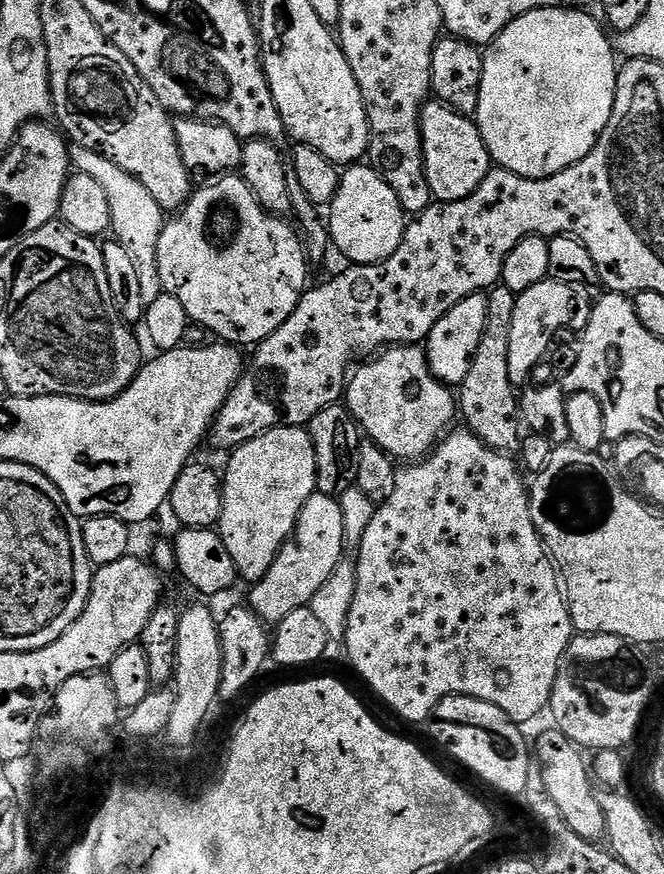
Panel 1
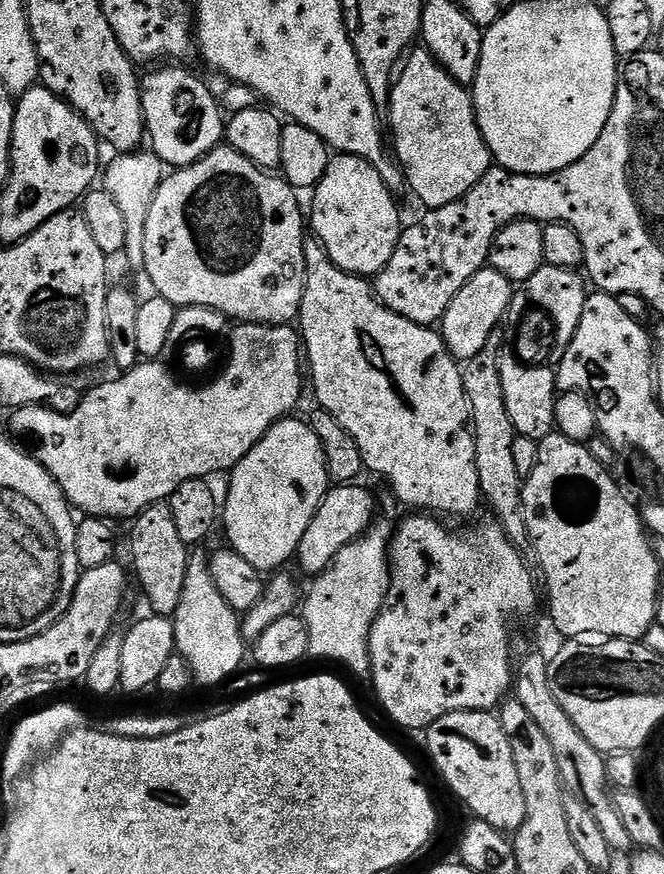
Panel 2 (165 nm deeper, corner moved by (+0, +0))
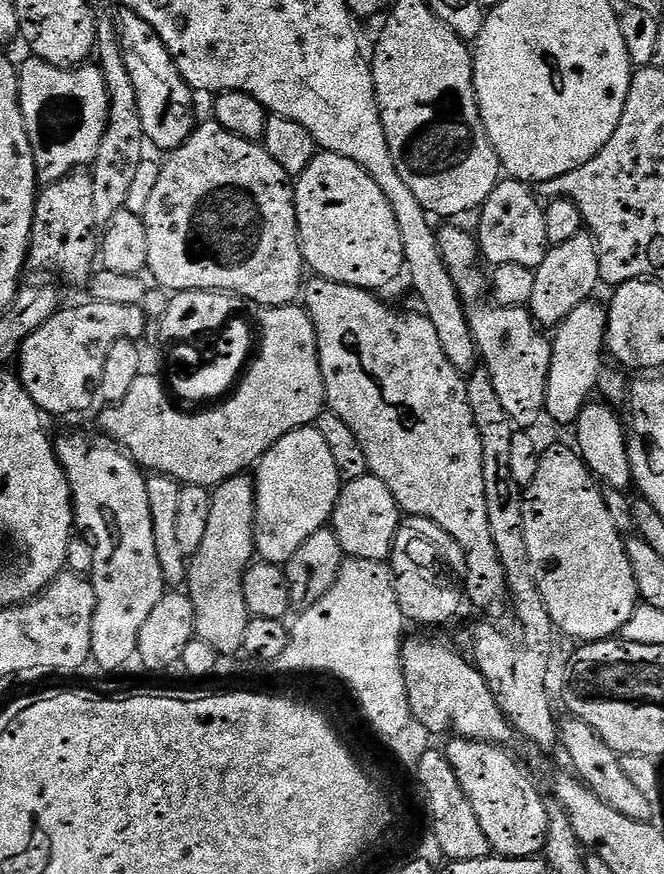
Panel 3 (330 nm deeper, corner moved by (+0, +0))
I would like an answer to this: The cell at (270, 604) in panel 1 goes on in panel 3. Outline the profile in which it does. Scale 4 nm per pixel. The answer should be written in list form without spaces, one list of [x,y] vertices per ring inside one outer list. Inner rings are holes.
[[[367,475],[347,481],[341,487],[340,497],[332,511],[330,527],[338,538],[345,557],[353,560],[387,561],[392,555],[392,543],[402,521],[400,507],[394,502],[394,494],[377,476]]]

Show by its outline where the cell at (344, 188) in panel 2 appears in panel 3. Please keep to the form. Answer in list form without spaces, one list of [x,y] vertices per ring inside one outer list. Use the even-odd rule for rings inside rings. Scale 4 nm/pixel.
[[[317,151],[316,157],[302,170],[300,176],[295,177],[294,191],[300,249],[305,265],[311,271],[313,268],[316,276],[333,280],[335,284],[349,284],[369,290],[381,290],[402,276],[405,271],[404,247],[402,234],[398,234],[398,218],[394,218],[394,210],[390,210],[386,194],[378,190],[378,182],[374,182],[374,178],[370,178],[370,174],[366,174],[358,162],[342,154]]]

